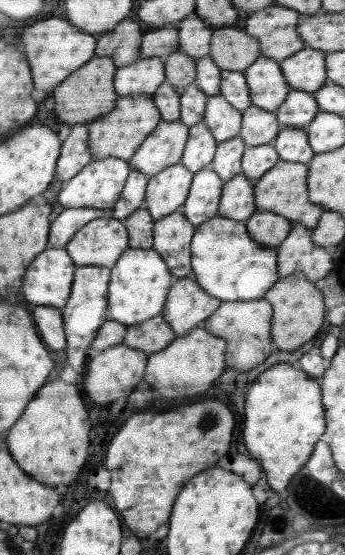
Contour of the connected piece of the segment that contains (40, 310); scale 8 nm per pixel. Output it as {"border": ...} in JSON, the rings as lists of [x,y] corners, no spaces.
{"border":[[[32,305],[32,307],[34,307],[32,315],[36,315],[36,323],[40,327],[44,343],[48,343],[48,347],[52,347],[54,352],[65,350],[67,334],[62,309],[44,305]]]}

